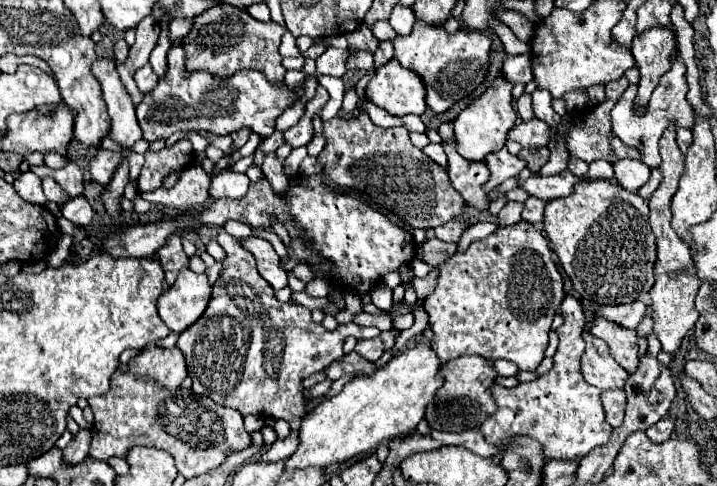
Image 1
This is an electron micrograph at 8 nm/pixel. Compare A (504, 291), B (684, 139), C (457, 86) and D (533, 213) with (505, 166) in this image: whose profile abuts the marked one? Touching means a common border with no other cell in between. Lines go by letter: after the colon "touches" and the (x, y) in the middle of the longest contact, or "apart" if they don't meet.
A: apart
B: apart
C: apart
D: apart

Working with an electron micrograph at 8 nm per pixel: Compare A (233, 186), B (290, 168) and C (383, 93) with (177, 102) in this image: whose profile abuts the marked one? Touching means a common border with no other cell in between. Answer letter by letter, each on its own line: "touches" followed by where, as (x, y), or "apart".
A: apart
B: apart
C: apart

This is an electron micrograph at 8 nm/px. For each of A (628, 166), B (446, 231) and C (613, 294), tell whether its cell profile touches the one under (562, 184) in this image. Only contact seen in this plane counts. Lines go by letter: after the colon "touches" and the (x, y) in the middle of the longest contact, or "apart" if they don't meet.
A: apart
B: apart
C: touches (564, 196)

